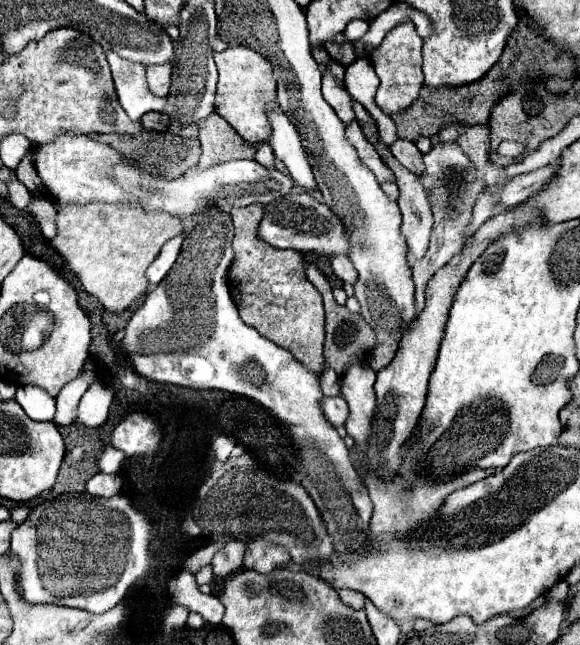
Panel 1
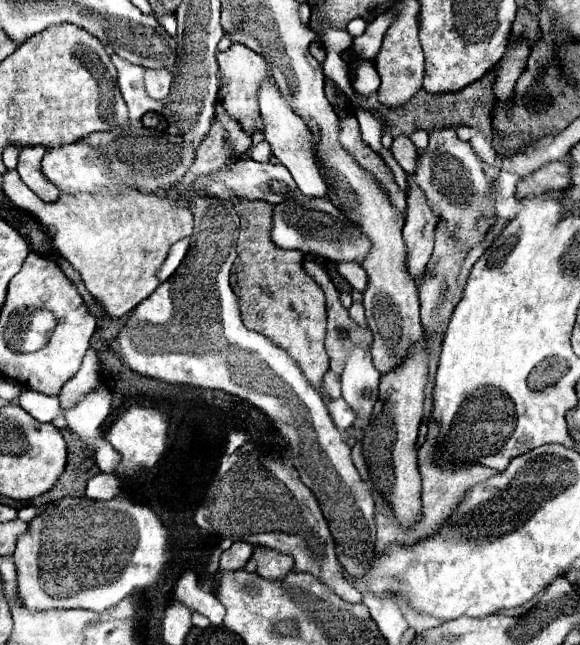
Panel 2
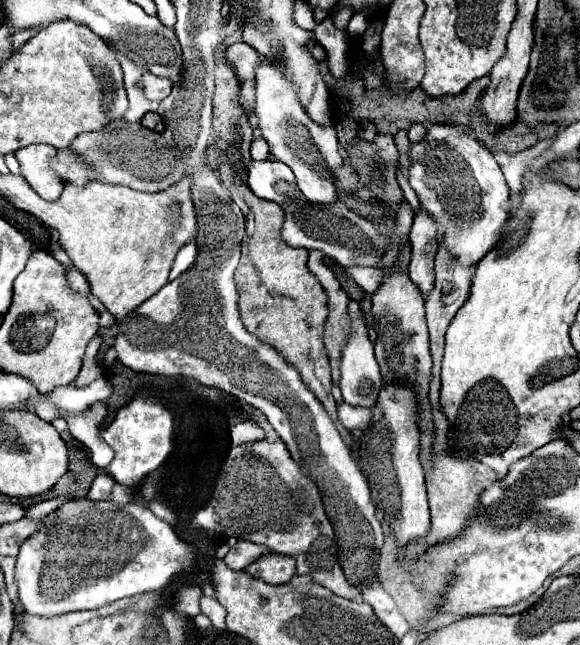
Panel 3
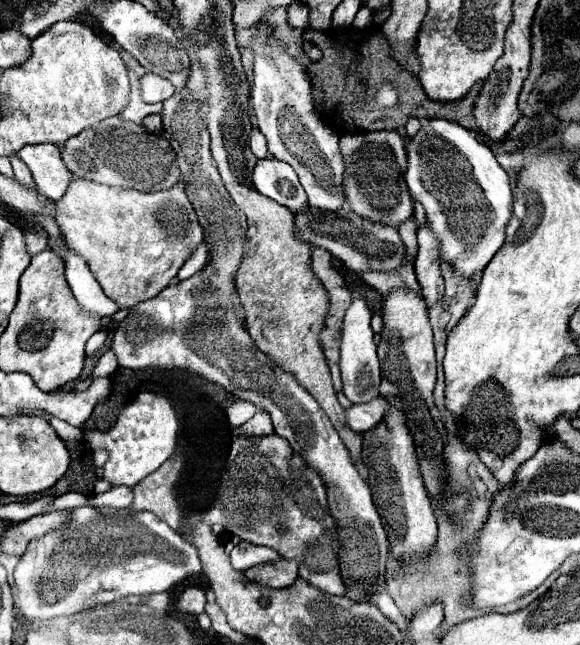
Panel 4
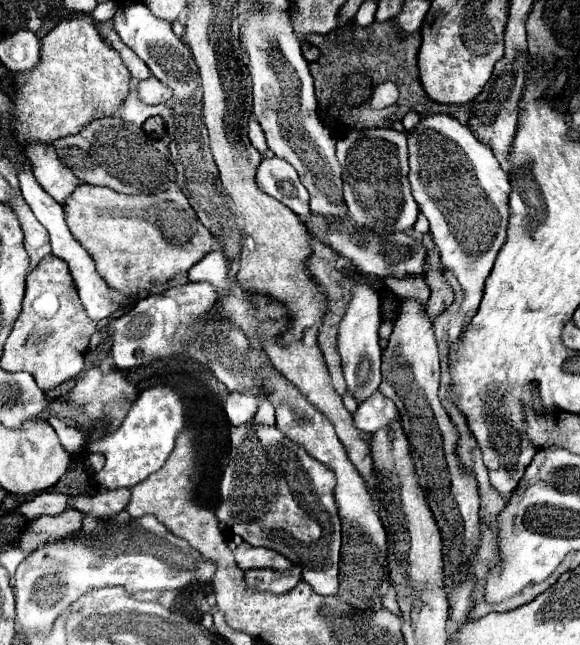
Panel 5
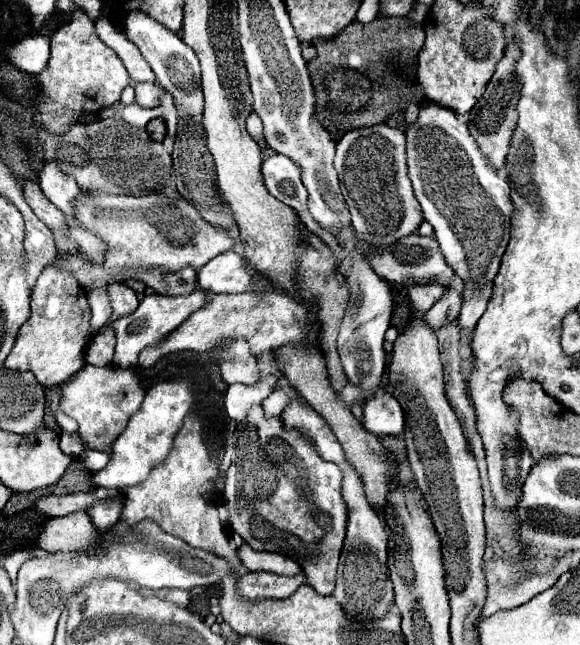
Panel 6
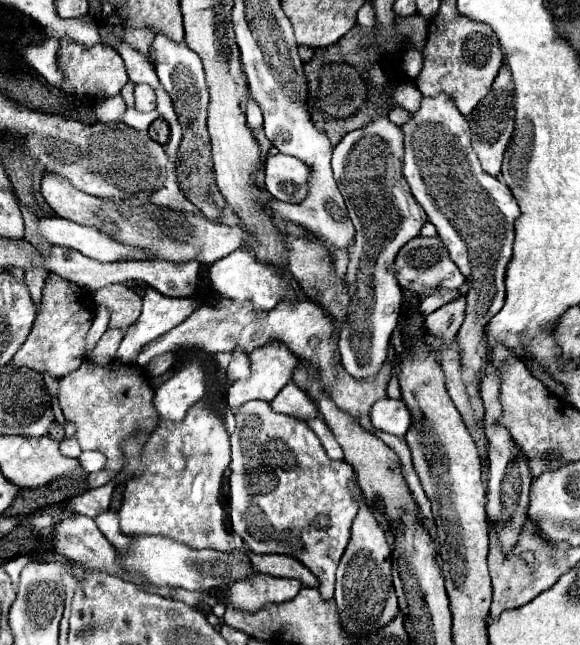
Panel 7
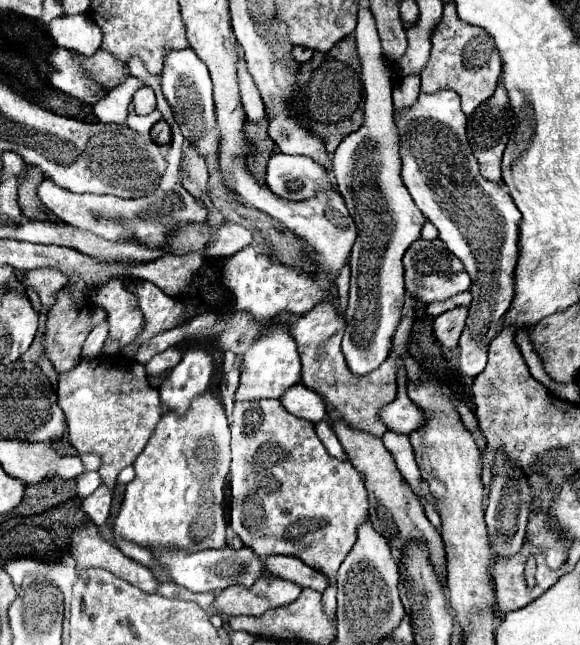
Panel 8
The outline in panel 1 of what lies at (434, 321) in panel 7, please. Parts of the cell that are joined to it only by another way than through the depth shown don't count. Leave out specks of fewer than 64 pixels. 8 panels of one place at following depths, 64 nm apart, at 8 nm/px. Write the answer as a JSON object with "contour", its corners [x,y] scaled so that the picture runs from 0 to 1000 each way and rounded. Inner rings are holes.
{"contour":[[[628,195],[624,202],[628,202],[631,214],[638,214],[638,220],[648,223],[648,236],[655,239],[655,245],[669,254],[669,260],[672,260],[672,264],[679,267],[679,273],[683,273],[683,282],[686,282],[686,291],[690,291],[686,319],[690,319],[693,341],[697,341],[697,344],[693,344],[693,363],[697,363],[700,378],[703,378],[703,406],[707,406],[707,412],[710,412],[717,403],[724,403],[724,400],[734,394],[738,378],[741,378],[741,357],[745,357],[745,347],[748,347],[748,335],[745,335],[745,322],[741,322],[741,313],[738,313],[738,301],[734,301],[731,288],[724,285],[724,276],[721,276],[717,270],[710,270],[707,264],[700,264],[700,260],[676,242],[672,229],[659,223],[659,217],[655,217],[652,208],[648,208],[648,198]]]}

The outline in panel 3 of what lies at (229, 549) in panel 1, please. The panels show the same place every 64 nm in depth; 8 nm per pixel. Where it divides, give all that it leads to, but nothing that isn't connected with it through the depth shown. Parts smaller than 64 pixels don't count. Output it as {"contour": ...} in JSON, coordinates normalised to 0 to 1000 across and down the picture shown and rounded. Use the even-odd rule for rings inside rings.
{"contour":[[[410,837],[397,856],[390,859],[390,878],[400,881],[400,884],[421,884],[428,874],[434,874],[438,868],[452,865],[466,859],[466,850],[455,850],[455,847],[441,847],[434,840],[424,840],[424,837]]]}

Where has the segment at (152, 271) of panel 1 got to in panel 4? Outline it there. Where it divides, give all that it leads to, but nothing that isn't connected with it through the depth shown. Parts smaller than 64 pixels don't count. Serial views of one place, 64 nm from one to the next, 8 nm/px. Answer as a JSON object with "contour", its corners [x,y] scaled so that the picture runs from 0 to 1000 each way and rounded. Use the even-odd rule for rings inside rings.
{"contour":[[[345,381],[324,403],[321,403],[321,409],[314,412],[314,419],[307,422],[307,434],[321,434],[324,428],[338,428],[338,425],[345,425],[355,412],[362,409],[362,388],[355,384],[355,381]]]}

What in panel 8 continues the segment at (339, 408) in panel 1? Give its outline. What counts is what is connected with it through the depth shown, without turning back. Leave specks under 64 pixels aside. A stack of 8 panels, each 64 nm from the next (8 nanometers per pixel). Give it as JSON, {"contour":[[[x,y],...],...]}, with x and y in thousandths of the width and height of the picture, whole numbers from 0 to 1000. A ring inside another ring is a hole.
{"contour":[[[690,567],[683,574],[684,581],[684,611],[683,620],[669,626],[666,633],[655,636],[655,648],[669,660],[669,667],[686,670],[686,673],[707,673],[717,664],[724,664],[738,645],[734,639],[717,629],[702,611],[702,580],[700,572]]]}

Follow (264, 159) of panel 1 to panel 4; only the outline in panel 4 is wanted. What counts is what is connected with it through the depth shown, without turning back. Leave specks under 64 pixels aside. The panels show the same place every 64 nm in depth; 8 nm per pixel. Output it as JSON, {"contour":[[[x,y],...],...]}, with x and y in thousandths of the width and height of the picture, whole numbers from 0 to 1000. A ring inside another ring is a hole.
{"contour":[[[438,198],[434,202],[434,208],[431,208],[431,226],[434,226],[434,236],[445,242],[445,245],[459,245],[459,214],[455,214],[455,208],[445,202],[445,198]]]}

